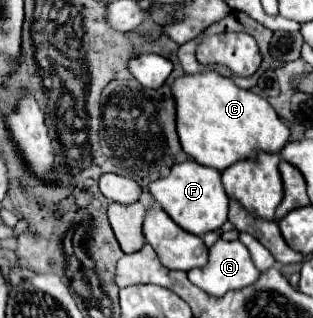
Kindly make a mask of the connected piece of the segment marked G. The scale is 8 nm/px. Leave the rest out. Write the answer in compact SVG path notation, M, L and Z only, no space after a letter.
M218 239L210 247L206 267L188 271L190 283L214 297L224 297L228 291L252 285L256 277L260 277L260 271L254 265L246 245L224 239Z

